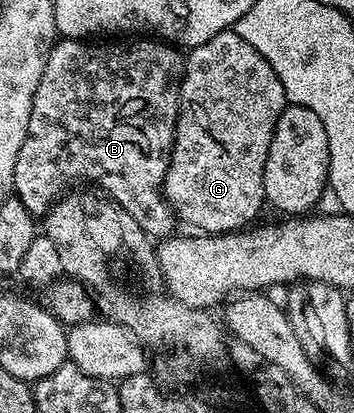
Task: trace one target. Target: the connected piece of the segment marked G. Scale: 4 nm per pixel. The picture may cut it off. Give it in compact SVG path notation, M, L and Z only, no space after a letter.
M236 32L216 34L210 42L192 47L184 63L183 82L179 137L173 145L170 170L163 185L164 200L177 218L197 229L194 231L205 234L240 231L254 223L261 206L266 205L265 161L277 119L287 105L285 89L261 54Z

